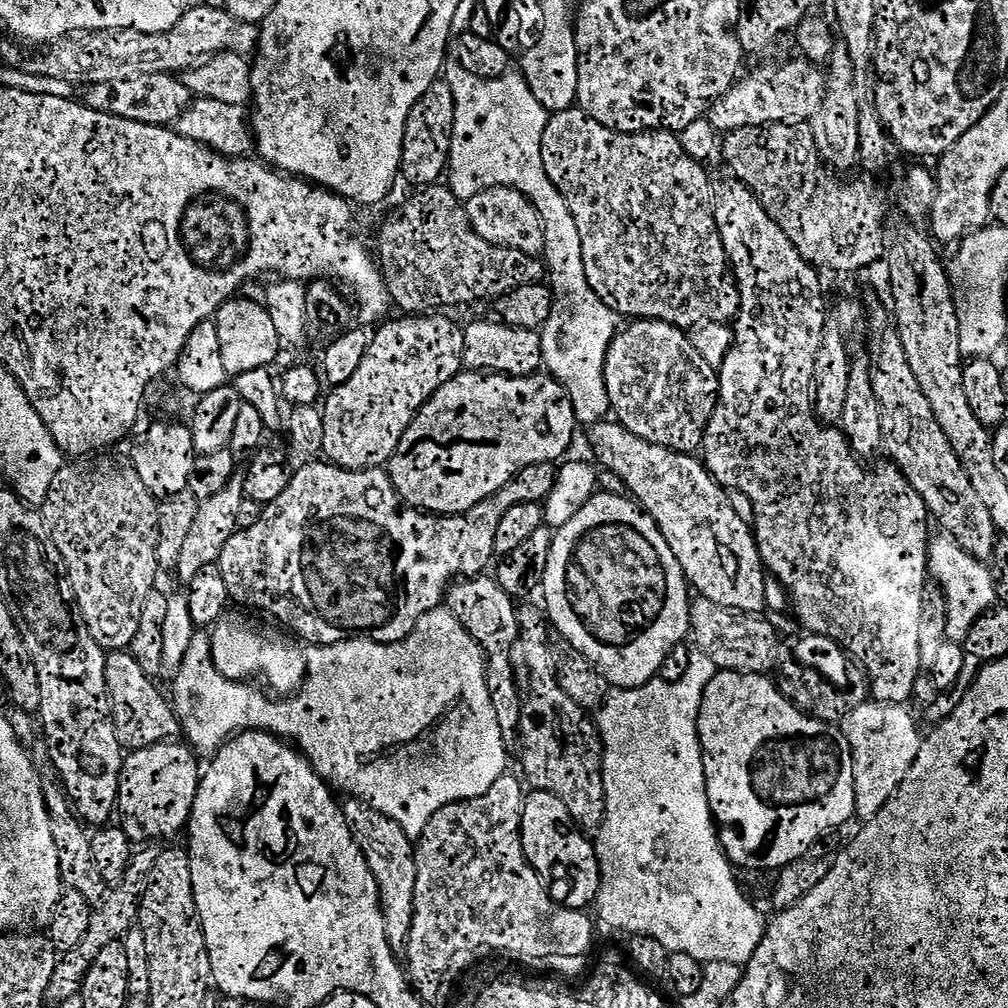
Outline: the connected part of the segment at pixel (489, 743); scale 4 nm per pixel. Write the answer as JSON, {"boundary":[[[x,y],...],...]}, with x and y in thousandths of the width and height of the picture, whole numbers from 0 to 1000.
{"boundary":[[[440,601],[434,603],[432,607],[424,607],[415,617],[413,624],[398,639],[373,639],[370,635],[356,634],[340,635],[337,639],[311,642],[306,651],[306,672],[302,675],[297,687],[289,692],[279,693],[282,694],[279,698],[273,698],[272,695],[265,694],[260,688],[245,683],[247,681],[245,678],[224,674],[214,663],[214,658],[210,656],[210,633],[202,625],[195,626],[191,630],[188,645],[185,645],[185,653],[174,671],[175,694],[173,693],[173,701],[175,709],[182,712],[181,718],[185,723],[185,730],[187,726],[186,737],[199,751],[213,751],[235,728],[268,726],[272,730],[277,730],[279,735],[289,736],[293,739],[301,750],[310,757],[312,765],[320,772],[321,777],[326,782],[334,787],[342,786],[342,791],[364,798],[372,806],[378,806],[383,812],[395,815],[395,819],[399,819],[399,823],[410,835],[416,834],[417,828],[423,823],[423,819],[441,802],[447,802],[461,796],[475,795],[476,791],[481,790],[490,780],[490,776],[494,776],[494,772],[501,769],[503,763],[500,761],[504,758],[505,743],[500,737],[498,724],[494,720],[494,708],[490,708],[490,696],[484,684],[482,652],[472,639],[472,634],[453,617],[447,606]]]}

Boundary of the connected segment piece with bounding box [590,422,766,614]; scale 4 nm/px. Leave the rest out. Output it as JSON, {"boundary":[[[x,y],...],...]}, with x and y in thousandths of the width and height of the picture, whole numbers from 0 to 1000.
{"boundary":[[[596,419],[586,422],[587,444],[595,455],[596,465],[604,464],[623,483],[622,491],[636,505],[647,511],[653,527],[659,531],[667,552],[672,556],[674,566],[688,584],[690,583],[697,594],[708,598],[727,609],[754,609],[759,606],[760,564],[750,544],[747,525],[738,521],[738,516],[717,496],[719,485],[713,483],[702,471],[702,465],[689,451],[665,448],[652,440],[643,440],[629,431],[625,431],[613,419]]]}

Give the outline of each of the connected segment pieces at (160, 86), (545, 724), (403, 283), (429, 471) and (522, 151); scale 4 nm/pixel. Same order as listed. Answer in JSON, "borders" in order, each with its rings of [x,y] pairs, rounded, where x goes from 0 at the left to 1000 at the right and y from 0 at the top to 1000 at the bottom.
{"borders":[[[[154,71],[148,75],[136,74],[134,79],[122,79],[112,83],[92,83],[84,91],[87,92],[84,95],[82,92],[82,102],[94,111],[104,111],[122,119],[132,119],[158,127],[174,124],[192,99],[186,82],[165,71]]],[[[517,602],[514,607],[514,659],[518,664],[520,696],[514,742],[520,745],[516,750],[520,757],[519,769],[532,774],[533,783],[556,792],[562,804],[565,804],[567,813],[576,825],[591,827],[598,821],[601,808],[599,738],[595,734],[592,719],[583,715],[586,713],[579,703],[563,691],[554,677],[550,647],[543,643],[546,619],[541,608],[533,603]]],[[[437,186],[414,189],[417,191],[407,195],[377,226],[375,265],[381,272],[388,301],[392,305],[394,302],[398,311],[429,312],[455,302],[488,298],[499,290],[507,291],[525,276],[541,273],[541,263],[535,257],[521,257],[514,250],[478,244],[476,235],[458,221],[457,211],[455,214],[444,203],[445,188]]],[[[459,368],[451,373],[442,383],[438,383],[422,401],[419,407],[411,415],[411,419],[403,427],[395,446],[390,450],[383,461],[383,467],[389,474],[389,481],[393,484],[393,490],[406,505],[420,506],[425,510],[439,510],[441,513],[454,512],[471,504],[472,501],[485,496],[494,486],[498,486],[511,476],[517,468],[531,460],[542,460],[545,458],[556,458],[564,451],[563,443],[567,440],[567,432],[573,428],[571,413],[567,409],[567,401],[560,391],[559,385],[543,371],[522,373],[516,376],[507,373],[493,373],[491,371],[477,371],[475,369]]],[[[446,67],[442,78],[452,102],[448,154],[442,171],[447,193],[463,200],[484,187],[509,187],[531,199],[532,194],[546,190],[538,165],[538,133],[546,112],[530,97],[519,74],[501,73],[492,79],[479,79],[461,67]]]]}

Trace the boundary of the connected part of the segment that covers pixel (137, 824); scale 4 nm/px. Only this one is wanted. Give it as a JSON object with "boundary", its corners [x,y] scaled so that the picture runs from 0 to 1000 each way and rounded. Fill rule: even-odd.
{"boundary":[[[179,736],[154,738],[126,751],[126,766],[119,776],[117,806],[120,811],[123,809],[121,820],[128,834],[175,829],[188,820],[194,789],[198,786],[200,766],[194,763],[195,747],[186,737],[175,737]]]}

